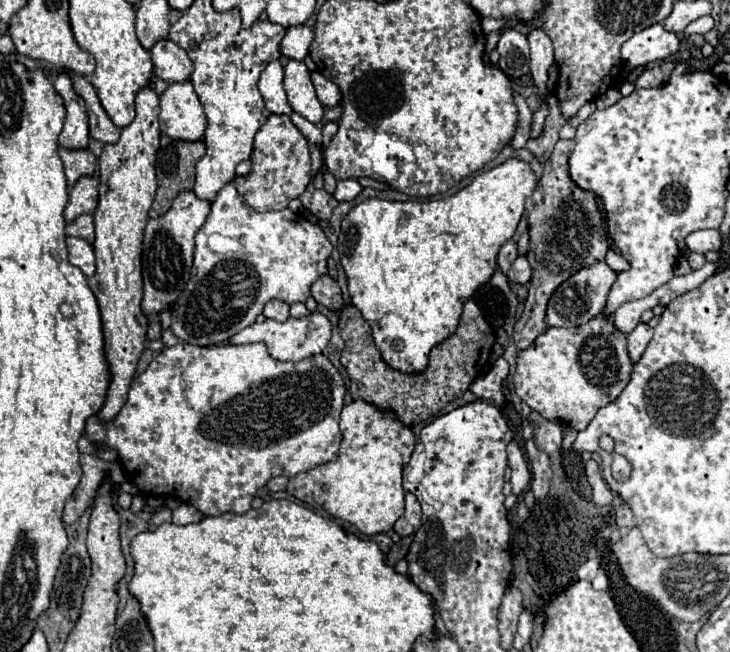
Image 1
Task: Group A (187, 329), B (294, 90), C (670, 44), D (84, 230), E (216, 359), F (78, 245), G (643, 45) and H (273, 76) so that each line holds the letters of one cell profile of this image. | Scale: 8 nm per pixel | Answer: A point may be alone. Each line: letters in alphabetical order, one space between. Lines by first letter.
A
B
C G
D
E
F
H

